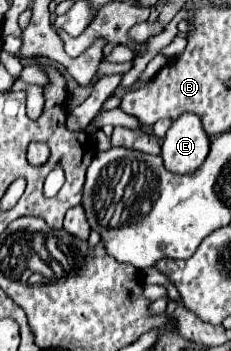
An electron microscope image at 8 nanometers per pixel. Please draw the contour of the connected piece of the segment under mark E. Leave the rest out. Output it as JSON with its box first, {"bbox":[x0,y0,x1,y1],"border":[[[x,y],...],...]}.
{"bbox":[161,113,209,173],"border":[[[183,113],[171,123],[161,147],[161,157],[171,173],[193,173],[209,153],[209,137],[195,113]]]}

